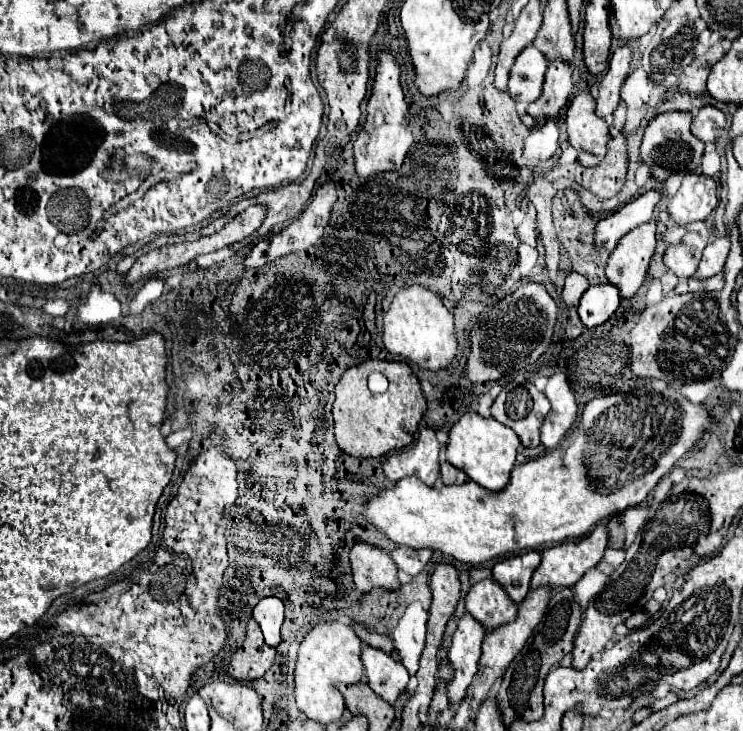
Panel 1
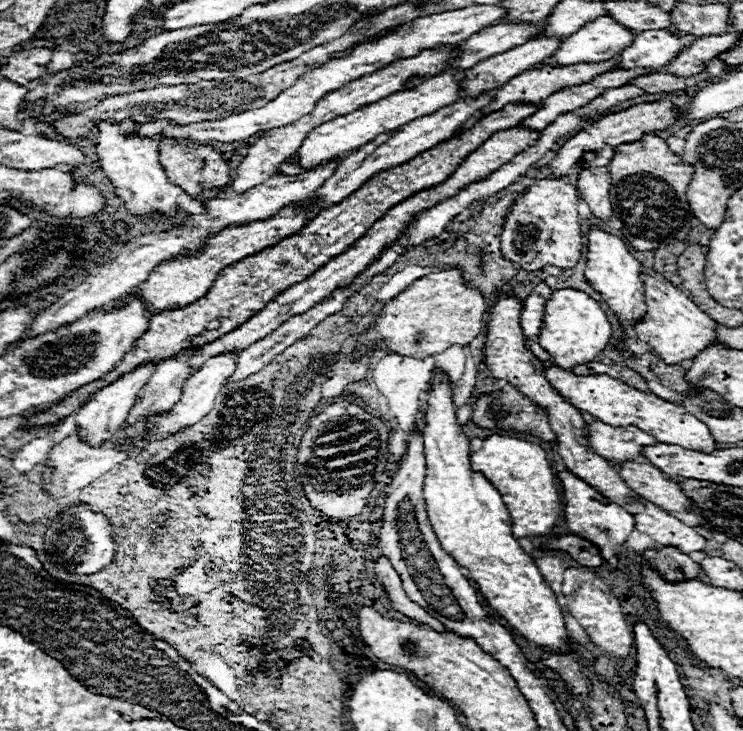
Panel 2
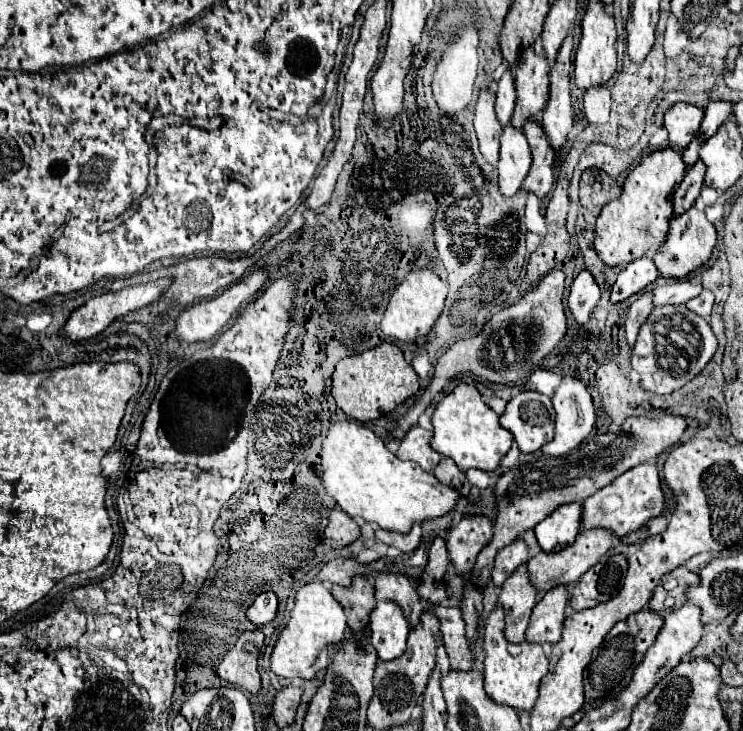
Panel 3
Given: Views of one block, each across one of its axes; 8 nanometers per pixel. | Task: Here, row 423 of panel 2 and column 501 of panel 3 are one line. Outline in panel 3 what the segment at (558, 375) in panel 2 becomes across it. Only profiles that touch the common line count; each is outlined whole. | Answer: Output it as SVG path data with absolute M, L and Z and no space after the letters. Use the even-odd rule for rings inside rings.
M500 604L482 620L482 646L484 646L484 688L500 704L508 704L522 710L532 710L538 698L538 684L548 674L548 658L540 644L520 642L514 644L504 636L504 608Z

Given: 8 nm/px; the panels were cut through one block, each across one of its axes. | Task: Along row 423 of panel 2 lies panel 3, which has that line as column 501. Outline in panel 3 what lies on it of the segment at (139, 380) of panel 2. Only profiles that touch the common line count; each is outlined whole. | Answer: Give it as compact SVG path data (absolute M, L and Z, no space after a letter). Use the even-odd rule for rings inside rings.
M506 70L496 84L496 116L498 116L502 126L508 124L512 110L514 110L514 102L516 102L514 78L512 78L510 70Z

